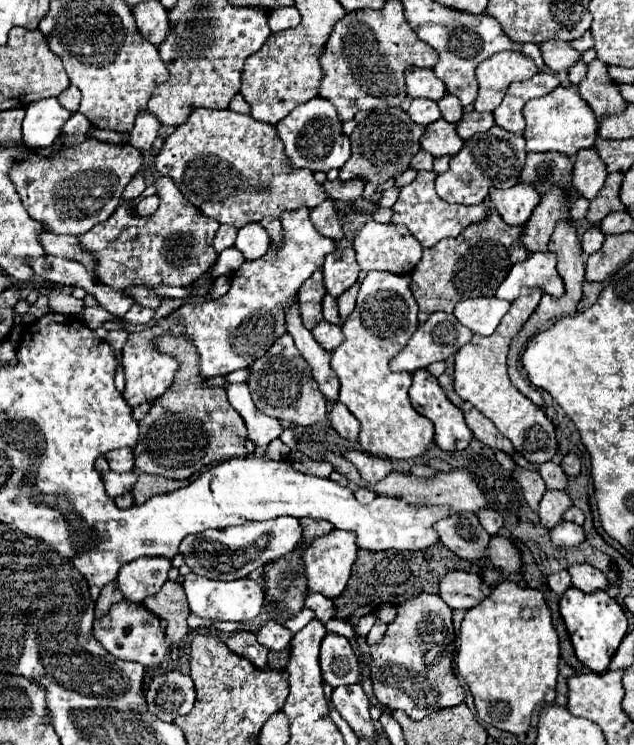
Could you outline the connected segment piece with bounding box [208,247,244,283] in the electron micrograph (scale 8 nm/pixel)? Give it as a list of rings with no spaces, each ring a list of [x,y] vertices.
[[[230,247],[230,249],[222,251],[220,257],[218,257],[218,263],[214,265],[214,269],[212,269],[210,277],[208,277],[208,281],[212,283],[220,275],[232,275],[242,265],[242,261],[244,261],[244,257],[236,247]]]

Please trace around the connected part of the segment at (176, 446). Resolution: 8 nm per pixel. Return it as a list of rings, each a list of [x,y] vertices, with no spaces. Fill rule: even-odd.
[[[162,333],[162,337],[156,339],[156,349],[174,357],[180,363],[180,369],[178,375],[174,375],[170,389],[152,403],[150,411],[140,421],[140,439],[134,447],[136,467],[152,475],[188,479],[202,467],[230,457],[248,455],[244,447],[244,419],[228,403],[224,387],[204,385],[206,379],[198,375],[198,353],[194,345],[190,345],[190,339],[174,337],[174,333]]]

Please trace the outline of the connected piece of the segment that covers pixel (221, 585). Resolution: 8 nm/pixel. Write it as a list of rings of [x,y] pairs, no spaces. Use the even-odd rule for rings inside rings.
[[[191,572],[184,577],[183,587],[191,614],[202,617],[202,619],[248,621],[248,619],[256,617],[264,605],[262,587],[250,577],[231,581],[215,581]]]

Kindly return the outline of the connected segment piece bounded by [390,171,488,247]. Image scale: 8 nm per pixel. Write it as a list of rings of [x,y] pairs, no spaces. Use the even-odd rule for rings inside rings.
[[[418,171],[418,177],[410,185],[402,187],[398,201],[392,207],[394,215],[390,219],[392,225],[408,227],[408,231],[418,241],[422,241],[424,247],[432,247],[432,245],[436,245],[444,237],[458,237],[468,225],[482,223],[488,217],[488,207],[484,203],[470,207],[470,205],[450,205],[450,203],[442,201],[436,195],[434,179],[436,179],[434,171]]]

